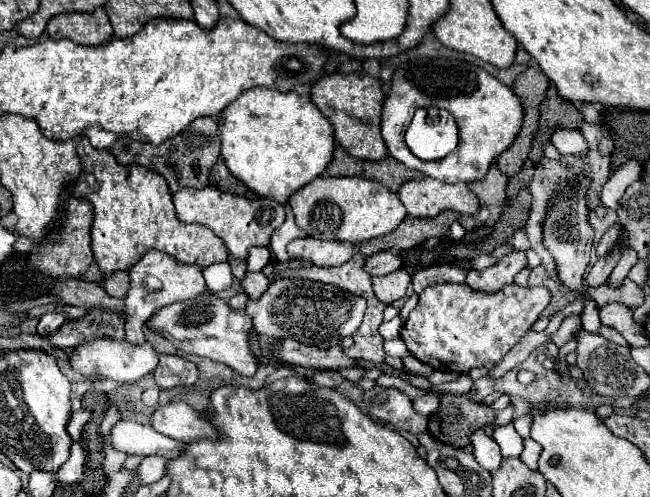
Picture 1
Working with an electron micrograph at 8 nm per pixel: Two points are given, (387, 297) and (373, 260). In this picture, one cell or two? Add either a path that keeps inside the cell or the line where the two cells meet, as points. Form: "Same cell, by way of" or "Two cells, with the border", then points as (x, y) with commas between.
Two cells, with the border (371, 277), (386, 276), (392, 274), (393, 272), (396, 272), (397, 270), (400, 270), (402, 267)

